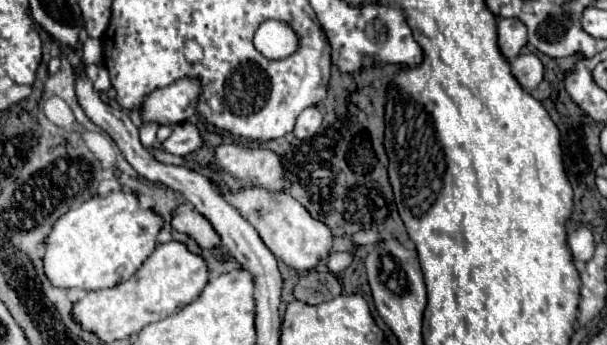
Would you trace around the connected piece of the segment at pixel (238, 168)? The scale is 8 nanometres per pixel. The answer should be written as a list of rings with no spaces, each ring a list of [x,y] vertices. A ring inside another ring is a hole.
[[[221,143],[215,147],[213,159],[207,167],[213,171],[211,183],[219,195],[223,195],[221,183],[225,183],[231,189],[231,193],[237,193],[239,189],[247,189],[247,187],[261,187],[269,193],[281,193],[291,187],[291,181],[285,177],[285,169],[281,165],[281,157],[271,149],[259,149],[259,147],[253,149],[235,143]]]

